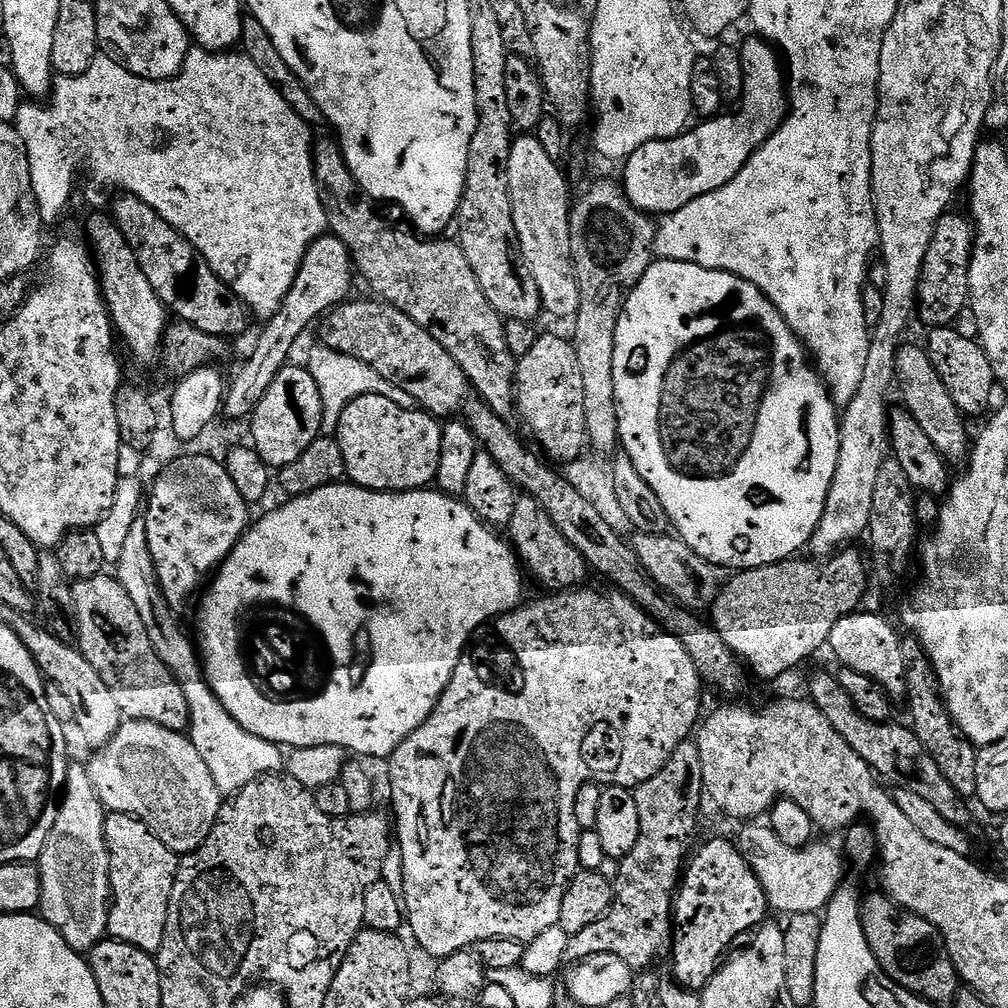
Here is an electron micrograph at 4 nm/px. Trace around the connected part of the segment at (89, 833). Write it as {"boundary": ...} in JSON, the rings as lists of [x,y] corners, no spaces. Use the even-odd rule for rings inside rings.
{"boundary":[[[69,763],[68,781],[64,783],[62,799],[59,801],[54,818],[54,826],[46,838],[46,846],[42,846],[42,854],[38,861],[40,881],[42,882],[42,898],[39,915],[75,952],[87,954],[95,944],[108,936],[108,906],[112,903],[112,887],[110,886],[110,858],[104,837],[104,818],[106,809],[98,798],[90,782],[88,769],[83,763]]]}

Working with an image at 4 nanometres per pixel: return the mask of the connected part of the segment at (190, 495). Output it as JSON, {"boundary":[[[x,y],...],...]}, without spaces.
{"boundary":[[[180,456],[157,478],[156,485],[150,488],[146,496],[142,528],[144,524],[144,540],[148,543],[148,556],[152,559],[151,571],[160,584],[161,594],[169,609],[177,610],[196,591],[199,593],[206,578],[223,564],[250,527],[248,512],[250,505],[244,501],[242,494],[238,494],[227,467],[212,456]]]}

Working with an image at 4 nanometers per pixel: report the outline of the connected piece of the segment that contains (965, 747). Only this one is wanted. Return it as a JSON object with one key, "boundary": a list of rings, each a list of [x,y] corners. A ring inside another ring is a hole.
{"boundary":[[[908,638],[903,641],[902,647],[906,665],[906,701],[908,700],[908,712],[912,715],[912,732],[918,742],[922,742],[930,758],[934,758],[939,779],[943,783],[945,780],[958,795],[975,797],[977,745],[971,744],[953,724],[952,717],[948,715],[948,707],[944,705],[944,697],[936,687],[936,675],[932,672],[932,665],[920,651],[920,645],[915,639]]]}

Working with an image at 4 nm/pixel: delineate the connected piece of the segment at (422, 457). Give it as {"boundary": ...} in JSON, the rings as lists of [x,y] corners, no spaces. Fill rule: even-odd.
{"boundary":[[[376,392],[354,398],[342,410],[334,438],[340,443],[347,479],[357,488],[369,488],[372,492],[418,492],[427,489],[438,474],[442,424],[435,420],[435,415],[415,407],[403,408],[392,399],[391,395],[380,396]]]}

